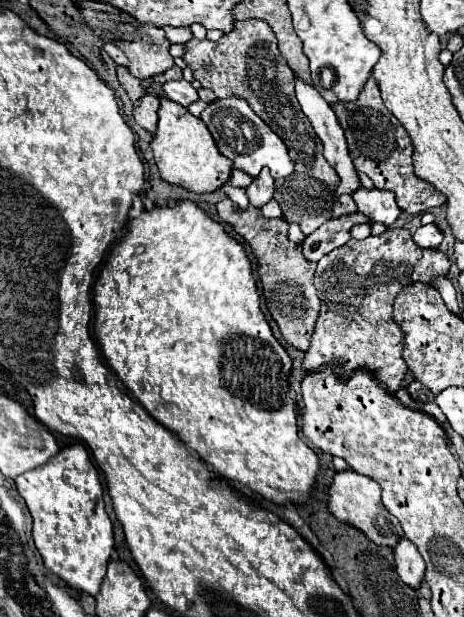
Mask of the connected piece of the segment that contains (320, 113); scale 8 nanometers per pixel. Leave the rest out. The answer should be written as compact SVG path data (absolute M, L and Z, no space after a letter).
M296 76L296 98L302 106L302 112L306 114L306 118L310 120L314 132L320 136L320 140L324 142L324 156L326 160L336 168L338 176L340 176L340 184L336 188L336 196L342 196L342 194L352 194L358 186L360 186L360 180L356 176L356 168L352 164L352 158L350 158L350 152L348 152L348 144L344 140L344 130L340 128L338 120L336 120L336 114L332 112L330 104L320 96L320 92L316 92L316 88L308 82L304 82L300 76Z

